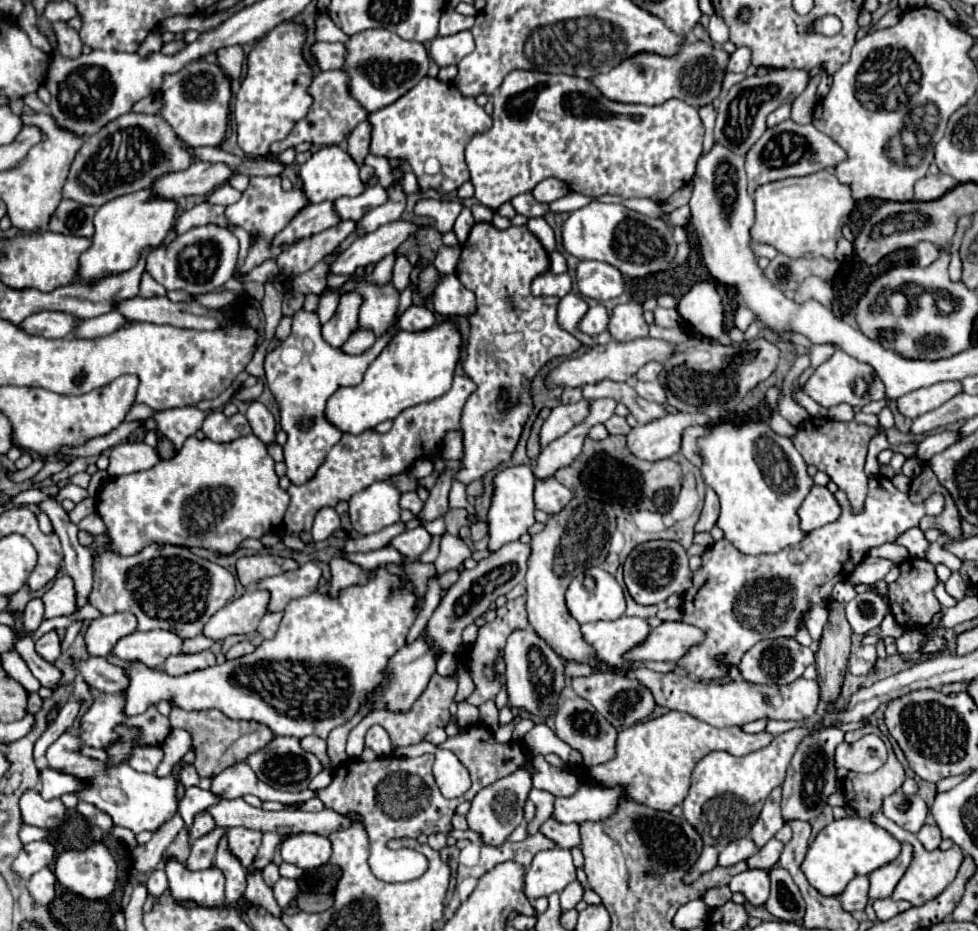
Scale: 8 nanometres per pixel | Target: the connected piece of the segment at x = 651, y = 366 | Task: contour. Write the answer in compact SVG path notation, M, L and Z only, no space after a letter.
M648 362L648 364L644 366L644 372L638 372L636 378L642 380L642 382L656 382L660 370L662 370L662 366L660 366L658 362Z

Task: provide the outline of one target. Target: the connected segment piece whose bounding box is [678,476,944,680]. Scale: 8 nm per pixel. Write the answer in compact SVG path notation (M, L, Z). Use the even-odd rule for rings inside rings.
M884 476L870 480L864 510L858 514L852 512L844 492L838 490L834 496L842 506L840 518L808 532L794 548L760 556L746 556L726 540L706 548L702 554L704 564L694 572L694 586L698 592L688 596L682 604L684 622L702 626L706 630L706 642L694 646L696 650L690 650L690 654L678 662L680 668L700 680L720 678L724 676L724 670L716 664L716 654L726 654L726 662L736 666L738 658L762 638L794 636L800 612L808 614L810 636L818 640L828 622L826 606L832 600L830 592L834 584L848 580L854 566L862 562L872 546L894 542L898 534L918 526L922 516L936 516L944 508L944 496L940 494L932 494L926 504L912 504L908 494L896 490Z

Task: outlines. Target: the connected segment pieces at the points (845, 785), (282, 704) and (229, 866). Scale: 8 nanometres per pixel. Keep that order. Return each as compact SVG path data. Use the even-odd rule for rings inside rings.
M892 748L888 762L872 772L872 774L856 774L850 772L842 780L842 792L846 796L848 806L860 816L860 818L872 818L872 814L880 812L882 800L896 792L904 782L904 768L896 760Z
M376 568L366 586L350 586L342 590L336 600L328 598L328 594L314 592L290 602L284 610L284 618L276 636L264 640L252 654L246 654L242 658L226 660L220 666L216 664L210 668L194 670L178 678L172 678L162 670L148 668L142 662L130 662L130 666L124 668L124 676L128 678L130 686L126 686L122 694L126 702L122 712L124 716L144 714L150 706L158 706L158 702L166 700L170 706L178 706L182 710L218 708L232 720L254 720L266 724L278 736L318 736L326 740L328 732L350 720L368 700L374 686L382 682L390 658L404 646L406 634L414 620L414 594L404 588L404 582L398 576ZM392 588L402 588L402 592L392 594ZM236 674L244 674L242 678L246 684L238 682Z
M226 836L218 844L216 852L216 862L214 862L226 876L226 902L228 906L236 906L236 902L242 898L246 890L246 872L240 864L240 860L228 852L228 842Z

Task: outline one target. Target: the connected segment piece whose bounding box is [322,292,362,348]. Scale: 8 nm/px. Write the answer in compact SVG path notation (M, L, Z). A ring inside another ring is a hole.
M356 292L342 294L342 300L338 304L338 310L336 310L334 318L330 322L322 324L322 338L330 346L340 348L348 340L348 336L352 334L352 330L356 330L360 304L362 304L360 294L356 294Z

